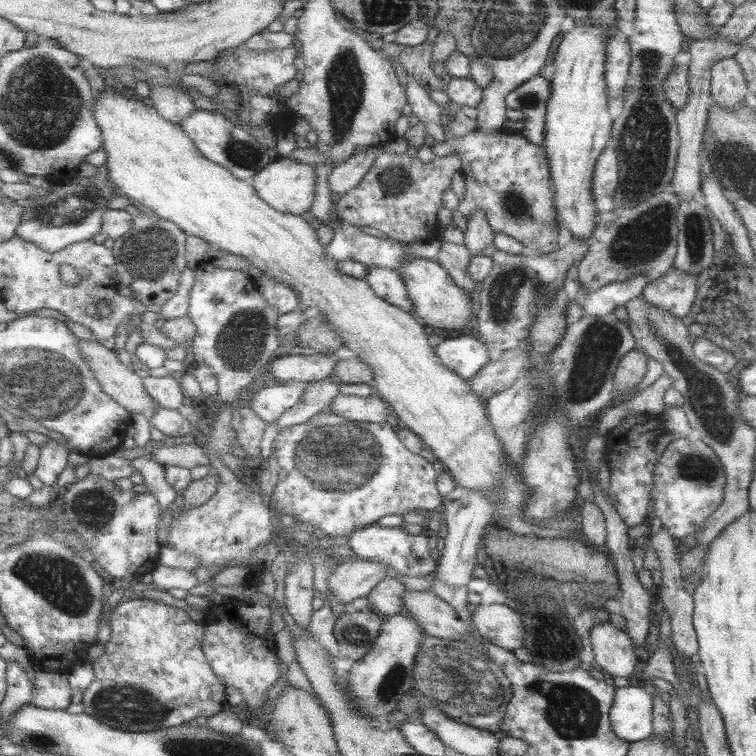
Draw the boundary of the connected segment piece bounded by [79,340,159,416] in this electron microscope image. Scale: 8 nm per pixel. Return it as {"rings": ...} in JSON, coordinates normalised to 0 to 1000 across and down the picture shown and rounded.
{"rings":[[[107,450],[104,466],[110,466],[110,476],[115,476],[115,484],[120,487],[120,492],[126,492],[126,500],[131,503],[136,519],[139,519],[142,524],[147,524],[155,534],[160,534],[163,540],[168,540],[176,550],[189,550],[192,542],[205,542],[205,545],[210,542],[210,540],[205,537],[202,526],[200,526],[200,524],[194,521],[194,516],[192,516],[192,503],[189,503],[187,497],[181,497],[176,487],[160,481],[157,471],[155,471],[149,463],[139,460],[134,452]]]}

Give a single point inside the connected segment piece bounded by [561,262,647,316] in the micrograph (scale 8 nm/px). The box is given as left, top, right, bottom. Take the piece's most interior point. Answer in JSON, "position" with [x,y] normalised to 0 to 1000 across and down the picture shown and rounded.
{"position":[796,399]}

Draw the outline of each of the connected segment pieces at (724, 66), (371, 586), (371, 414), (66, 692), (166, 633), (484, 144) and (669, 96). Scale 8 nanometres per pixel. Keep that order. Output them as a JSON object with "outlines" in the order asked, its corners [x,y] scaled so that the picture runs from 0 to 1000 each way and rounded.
{"outlines":[[[[956,77],[940,87],[940,132],[962,146],[972,146],[991,122],[980,87],[970,77]]],[[[467,735],[462,743],[446,743],[440,762],[435,765],[435,780],[443,794],[464,802],[467,794],[485,791],[512,762],[520,762],[515,749]]],[[[499,521],[491,524],[491,526],[478,526],[478,524],[448,524],[448,529],[443,529],[443,534],[438,534],[438,542],[440,548],[448,548],[448,553],[456,553],[462,558],[480,558],[480,561],[509,561],[517,550],[517,537],[509,534],[509,529],[504,529]]],[[[57,886],[49,892],[49,915],[44,918],[44,929],[49,929],[49,937],[86,939],[94,931],[94,918],[97,910],[91,894],[67,886]]],[[[173,791],[171,796],[163,796],[152,804],[147,804],[147,847],[136,854],[139,857],[139,868],[134,868],[131,873],[123,873],[120,878],[126,881],[126,902],[110,915],[110,931],[112,931],[112,942],[126,947],[131,955],[139,955],[155,966],[168,966],[168,968],[208,968],[208,966],[224,966],[224,963],[237,963],[237,960],[245,960],[245,958],[255,958],[258,950],[263,947],[271,947],[271,950],[282,950],[287,944],[292,944],[298,937],[300,937],[300,907],[295,905],[295,899],[287,894],[287,889],[282,886],[274,865],[269,862],[269,847],[274,841],[274,833],[269,825],[258,825],[250,812],[245,807],[237,807],[237,804],[229,804],[218,796],[205,796],[205,794],[197,794],[197,791]]],[[[671,169],[642,177],[626,172],[618,180],[597,180],[594,188],[583,188],[567,196],[578,209],[607,204],[615,222],[615,257],[604,278],[620,291],[628,278],[642,278],[647,296],[660,310],[671,310],[689,320],[700,336],[729,336],[737,331],[737,294],[729,254],[729,228],[718,193],[702,190],[694,180],[679,177]]],[[[903,66],[893,74],[890,90],[882,95],[880,108],[877,108],[877,130],[893,146],[903,143],[903,138],[909,135],[909,124],[911,124],[909,85],[911,85],[911,71]]]]}

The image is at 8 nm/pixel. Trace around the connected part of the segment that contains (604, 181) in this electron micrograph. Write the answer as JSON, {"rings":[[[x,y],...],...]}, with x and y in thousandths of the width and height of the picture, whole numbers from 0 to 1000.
{"rings":[[[811,188],[800,190],[798,201],[787,212],[782,241],[784,241],[782,243],[782,259],[784,259],[790,280],[792,283],[808,280],[813,275],[811,259],[813,259],[813,249],[819,243],[819,217],[816,217]]]}

